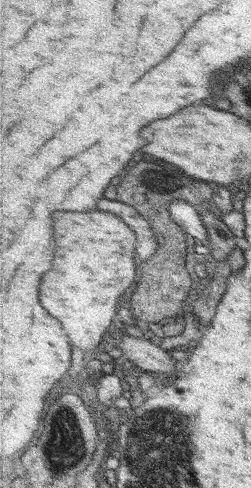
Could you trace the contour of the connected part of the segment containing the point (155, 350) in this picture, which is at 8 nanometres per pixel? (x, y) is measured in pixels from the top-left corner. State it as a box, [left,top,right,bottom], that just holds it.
[116,332,181,375]

